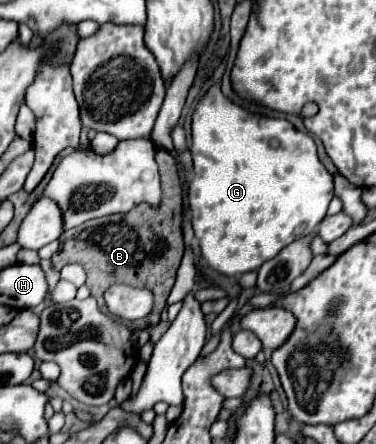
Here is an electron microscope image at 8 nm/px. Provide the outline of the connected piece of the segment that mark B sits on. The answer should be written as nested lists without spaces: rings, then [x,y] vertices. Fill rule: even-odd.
[[[166,149],[156,151],[156,163],[160,167],[162,189],[166,197],[160,209],[150,209],[148,203],[136,205],[126,215],[106,215],[100,219],[86,221],[74,229],[64,231],[66,235],[62,249],[52,257],[52,267],[60,271],[68,263],[78,263],[86,269],[90,291],[100,299],[102,293],[112,283],[126,283],[132,287],[148,287],[156,295],[154,311],[148,319],[128,323],[130,329],[142,329],[148,325],[156,325],[160,321],[160,313],[166,307],[166,299],[174,287],[176,271],[184,255],[184,239],[182,239],[182,185],[174,157]]]

